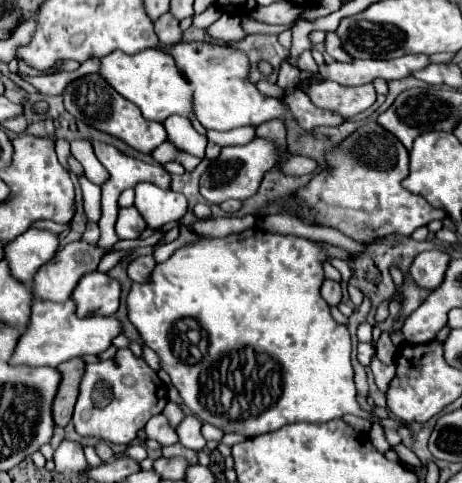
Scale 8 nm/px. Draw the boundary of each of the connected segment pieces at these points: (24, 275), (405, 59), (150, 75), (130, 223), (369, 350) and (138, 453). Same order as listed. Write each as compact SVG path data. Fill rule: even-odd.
M29 228L19 238L7 244L5 260L13 276L21 282L31 282L37 270L47 264L59 248L59 234L49 230Z
M407 54L395 60L353 60L353 62L333 62L319 66L319 76L323 80L333 80L341 86L361 86L375 78L399 80L415 70L423 70L431 60L427 54Z
M157 48L141 50L133 56L123 54L123 52L111 52L109 56L101 58L101 68L99 74L105 78L105 82L117 90L123 98L139 106L145 118L163 122L171 114L181 114L187 116L193 127L202 135L206 136L206 129L195 120L191 112L191 86L185 82L185 78L175 70L175 62L171 56L159 52Z
M135 206L119 210L119 218L115 226L119 240L137 240L137 234L141 234L145 228L147 228L147 222L143 220L143 216Z
M367 343L357 346L357 360L359 360L365 368L371 364L373 354L375 354L375 346L373 346L373 344Z
M131 444L123 453L116 453L112 459L114 460L121 456L129 456L130 458L141 462L147 458L147 449L143 444Z

